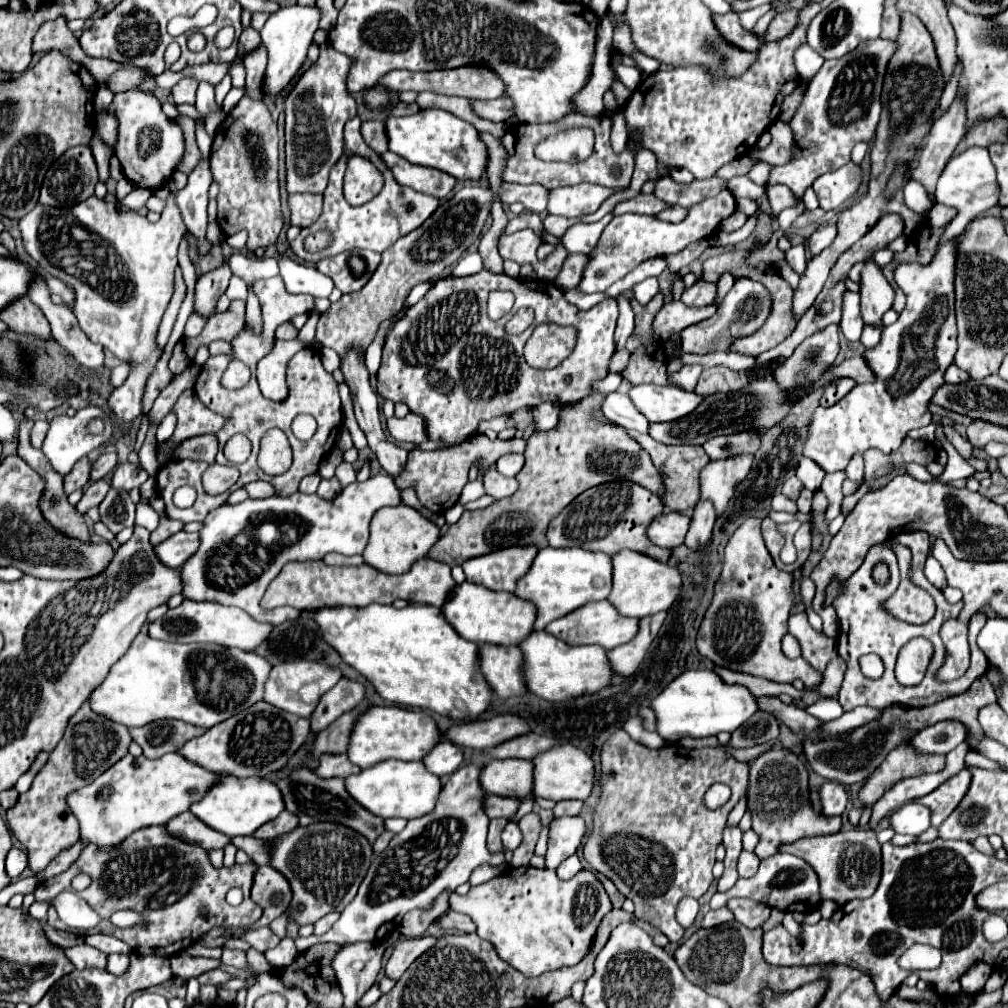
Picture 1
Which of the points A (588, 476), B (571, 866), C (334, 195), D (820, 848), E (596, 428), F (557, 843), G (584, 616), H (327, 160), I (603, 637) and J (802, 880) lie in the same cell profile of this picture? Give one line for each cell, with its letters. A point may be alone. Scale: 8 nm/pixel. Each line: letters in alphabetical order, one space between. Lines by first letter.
A E
B
C
D
F
G I
H
J

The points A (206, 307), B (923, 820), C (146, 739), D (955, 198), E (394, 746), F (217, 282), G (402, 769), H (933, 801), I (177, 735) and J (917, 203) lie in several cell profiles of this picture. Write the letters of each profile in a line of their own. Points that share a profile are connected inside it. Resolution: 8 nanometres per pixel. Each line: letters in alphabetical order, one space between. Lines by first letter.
A F
B
C I
D
E
G
H
J

